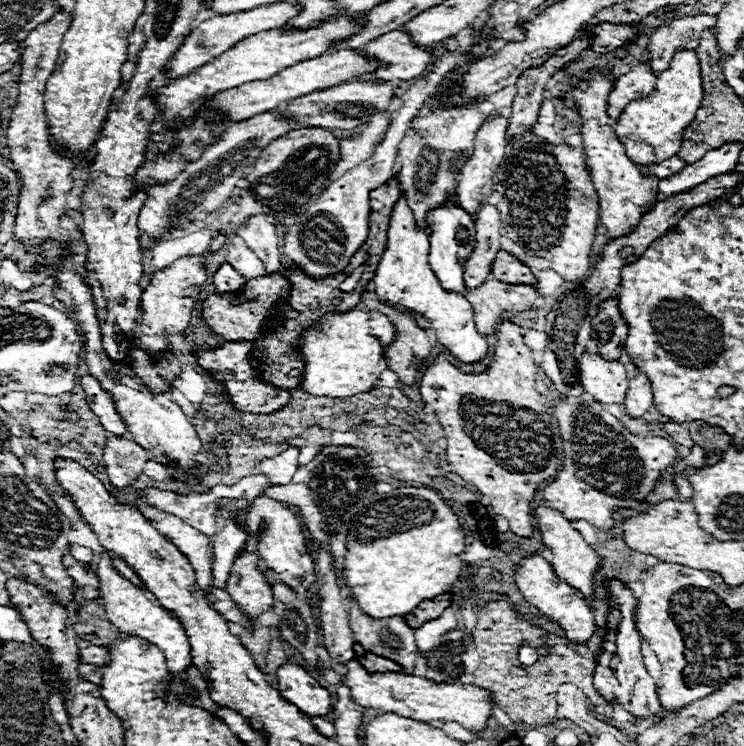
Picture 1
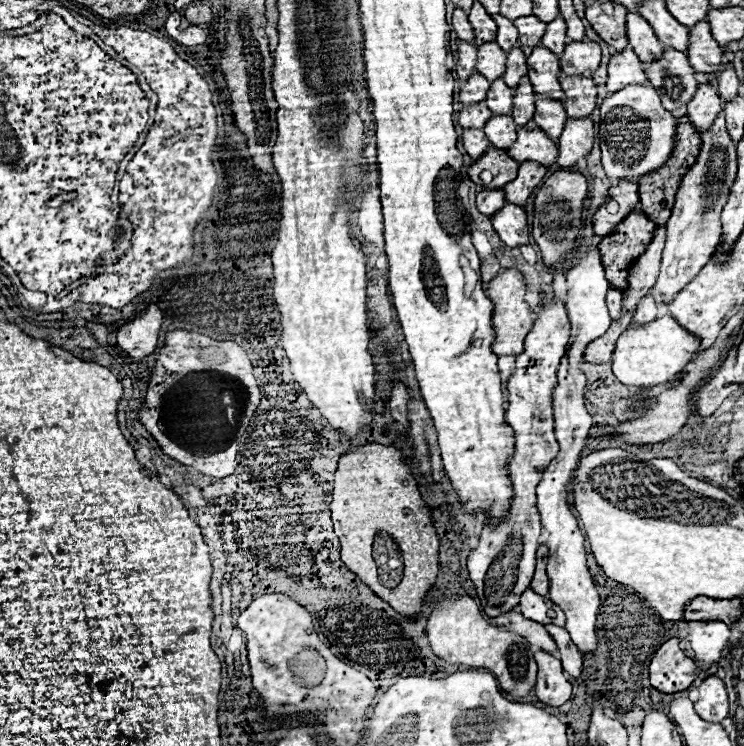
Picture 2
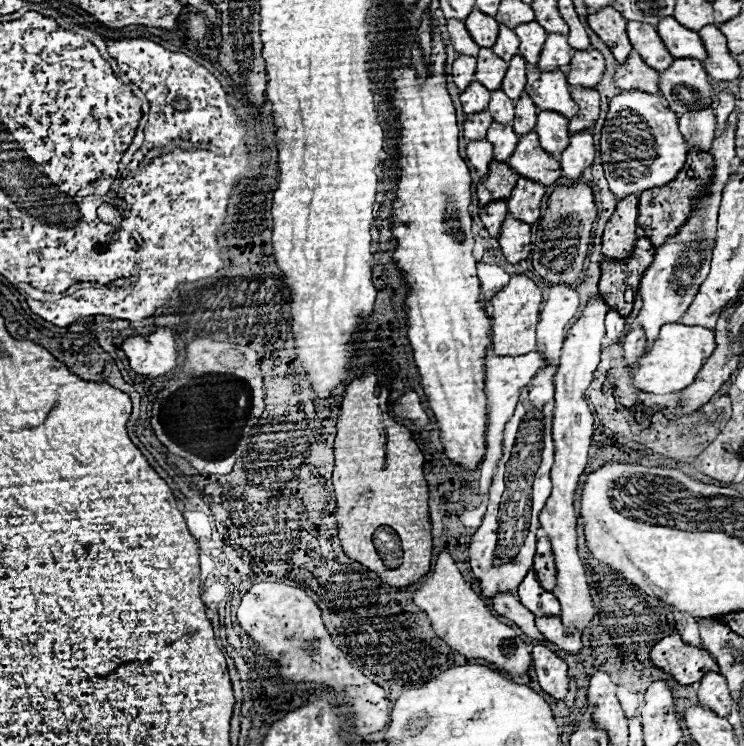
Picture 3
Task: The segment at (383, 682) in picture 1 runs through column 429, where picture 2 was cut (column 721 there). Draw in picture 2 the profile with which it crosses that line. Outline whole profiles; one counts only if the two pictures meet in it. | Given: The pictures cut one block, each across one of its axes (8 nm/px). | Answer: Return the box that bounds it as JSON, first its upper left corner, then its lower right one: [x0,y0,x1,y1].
[694,676,728,722]

